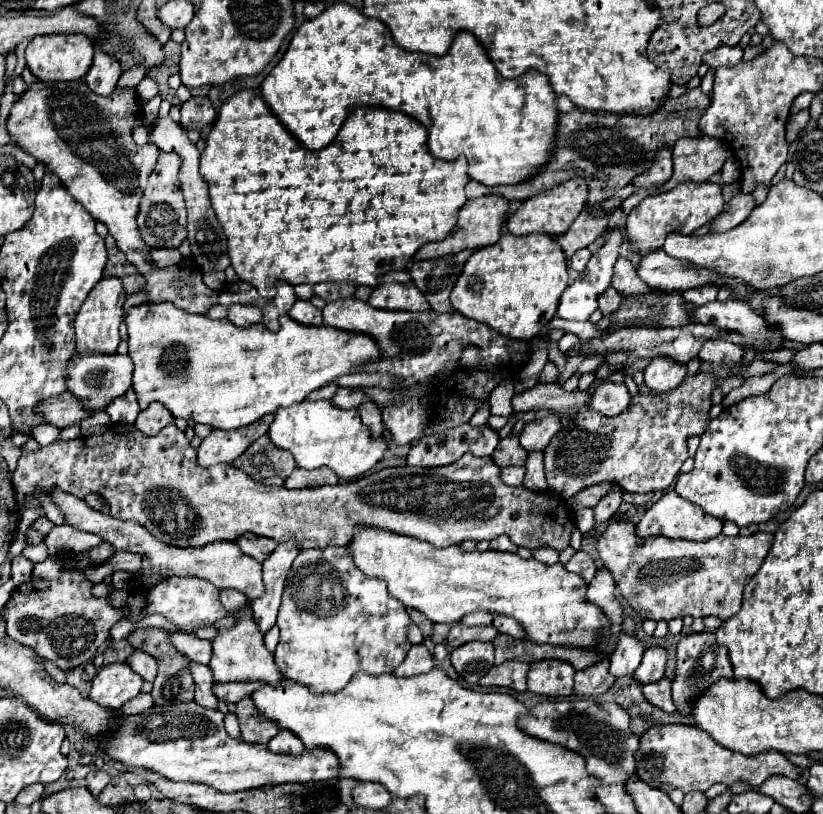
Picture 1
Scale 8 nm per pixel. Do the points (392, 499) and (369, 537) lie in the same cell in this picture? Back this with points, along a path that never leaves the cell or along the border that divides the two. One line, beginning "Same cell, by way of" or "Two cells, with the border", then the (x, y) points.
Two cells, with the border (346, 547), (351, 543), (355, 527), (357, 526), (384, 529), (397, 535), (411, 536), (413, 539), (420, 539), (430, 543)

